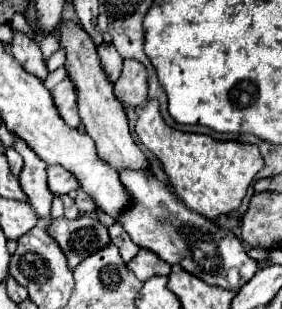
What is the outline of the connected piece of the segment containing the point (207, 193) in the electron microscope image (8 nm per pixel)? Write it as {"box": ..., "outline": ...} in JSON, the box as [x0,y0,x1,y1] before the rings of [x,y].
{"box":[135,99,263,219],"outline":[[[149,99],[137,115],[135,133],[141,143],[155,153],[155,157],[163,163],[163,169],[177,193],[177,197],[193,211],[201,213],[207,219],[215,219],[223,213],[231,213],[237,209],[245,197],[249,183],[255,179],[259,169],[263,167],[263,159],[259,155],[257,145],[239,143],[239,141],[217,141],[209,135],[201,133],[183,133],[171,129],[161,113],[159,101]]]}

